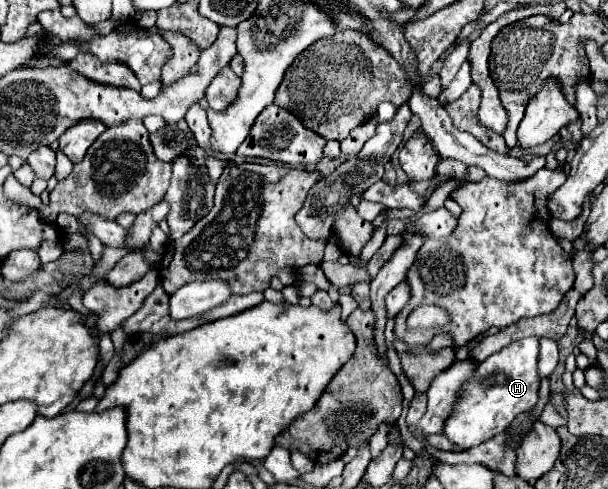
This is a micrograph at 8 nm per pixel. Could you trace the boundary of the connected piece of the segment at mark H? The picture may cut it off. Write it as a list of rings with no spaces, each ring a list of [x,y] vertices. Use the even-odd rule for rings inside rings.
[[[534,336],[518,340],[518,342],[502,348],[500,352],[488,356],[484,362],[480,362],[474,370],[474,376],[460,386],[458,400],[452,406],[452,412],[444,422],[446,438],[452,444],[456,444],[458,450],[470,450],[470,448],[494,438],[496,434],[504,432],[508,428],[508,424],[516,418],[516,414],[532,410],[538,402],[540,380],[538,380],[538,370],[536,368],[538,368],[538,338],[534,338]]]

